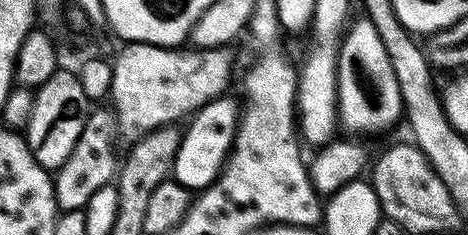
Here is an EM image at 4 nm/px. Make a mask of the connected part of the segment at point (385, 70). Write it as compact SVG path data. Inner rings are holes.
M365 18L365 20L353 19L351 23L347 25L346 31L344 32L340 41L340 56L336 60L336 111L338 113L338 124L341 129L345 128L345 133L355 134L357 137L365 138L371 132L384 132L396 119L401 119L402 113L404 112L404 99L400 93L400 87L398 86L398 78L394 74L394 66L390 66L390 54L386 54L386 46L382 46L382 38L378 38L378 30L374 26L374 22L371 18Z

